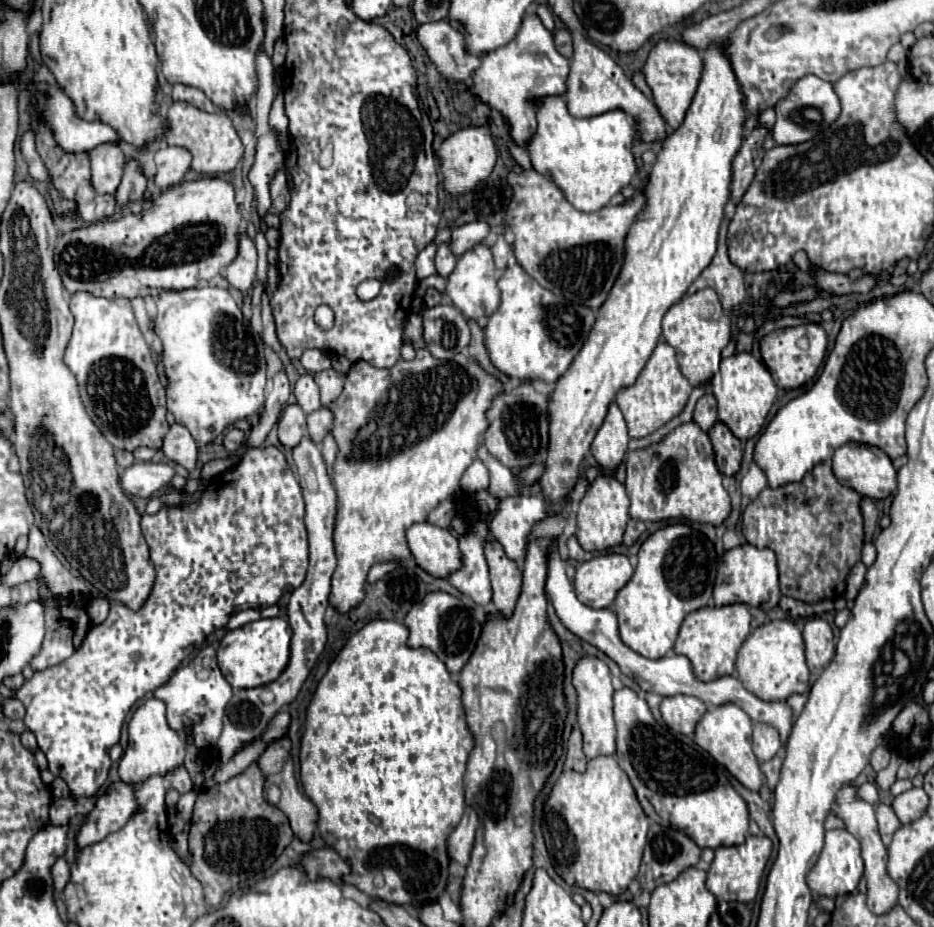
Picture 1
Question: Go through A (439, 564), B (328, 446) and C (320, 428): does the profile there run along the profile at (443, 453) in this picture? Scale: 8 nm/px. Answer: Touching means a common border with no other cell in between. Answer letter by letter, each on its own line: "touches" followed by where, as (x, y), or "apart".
A: touches (406, 536)
B: touches (337, 449)
C: touches (331, 419)

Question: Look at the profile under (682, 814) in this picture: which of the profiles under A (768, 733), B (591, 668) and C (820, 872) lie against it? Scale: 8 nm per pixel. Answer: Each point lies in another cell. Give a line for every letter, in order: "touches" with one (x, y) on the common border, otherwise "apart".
A: apart
B: touches (614, 721)
C: apart

